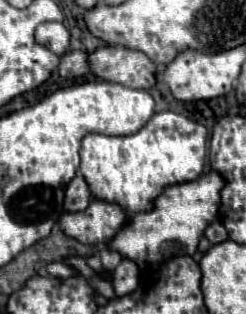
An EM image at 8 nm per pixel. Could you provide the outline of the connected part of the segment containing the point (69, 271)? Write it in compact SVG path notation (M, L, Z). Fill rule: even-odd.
M63 262L48 263L46 269L53 277L62 279L68 278L77 273L73 268L70 268L70 266Z

